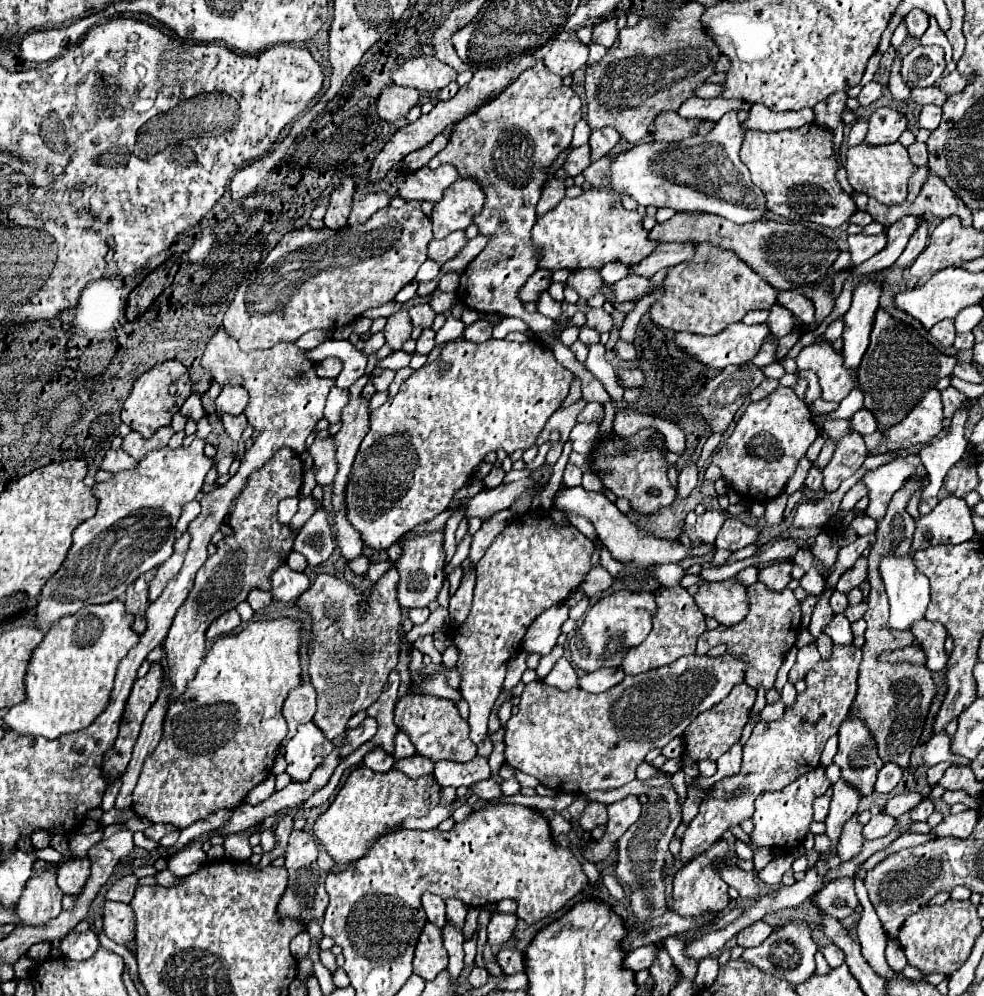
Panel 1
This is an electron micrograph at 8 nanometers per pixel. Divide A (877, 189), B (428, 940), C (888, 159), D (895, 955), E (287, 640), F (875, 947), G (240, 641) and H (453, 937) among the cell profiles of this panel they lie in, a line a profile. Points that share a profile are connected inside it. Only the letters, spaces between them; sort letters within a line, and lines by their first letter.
A C
B
D
E G
F
H

